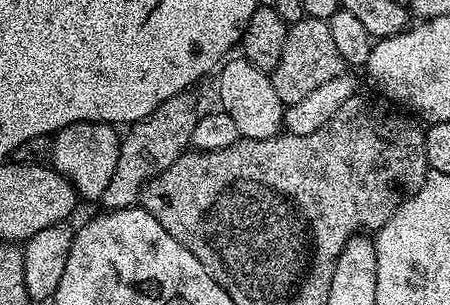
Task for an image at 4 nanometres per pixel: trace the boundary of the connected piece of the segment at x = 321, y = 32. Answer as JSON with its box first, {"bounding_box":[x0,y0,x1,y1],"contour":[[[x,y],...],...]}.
{"bounding_box":[271,17,347,106],"contour":[[[304,17],[302,21],[294,21],[289,25],[287,43],[283,43],[283,55],[271,74],[275,92],[286,106],[299,103],[311,91],[316,91],[323,83],[342,76],[347,66],[343,55],[339,55],[338,48],[331,36],[328,21],[320,21],[314,17]]]}

